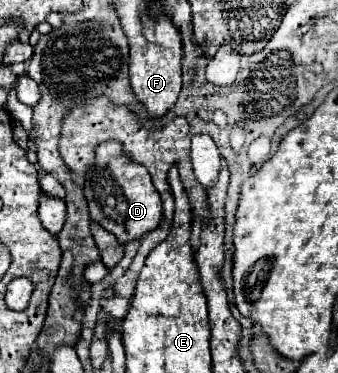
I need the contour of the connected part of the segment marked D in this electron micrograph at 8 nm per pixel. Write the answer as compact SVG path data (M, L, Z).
M116 140L102 142L96 150L96 164L86 176L84 194L90 206L90 218L104 230L112 232L120 244L138 240L156 230L162 220L162 202L148 170L124 156Z

